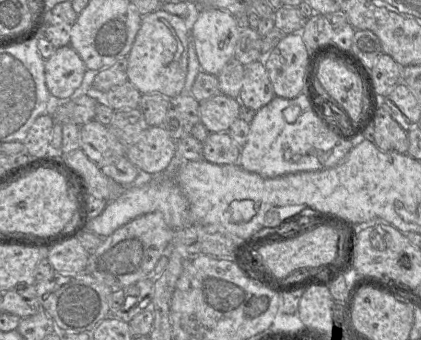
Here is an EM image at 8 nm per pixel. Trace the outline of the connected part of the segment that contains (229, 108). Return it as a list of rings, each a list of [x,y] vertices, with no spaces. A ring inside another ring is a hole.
[[[220,93],[199,102],[199,118],[210,133],[227,132],[238,118],[239,99]]]

